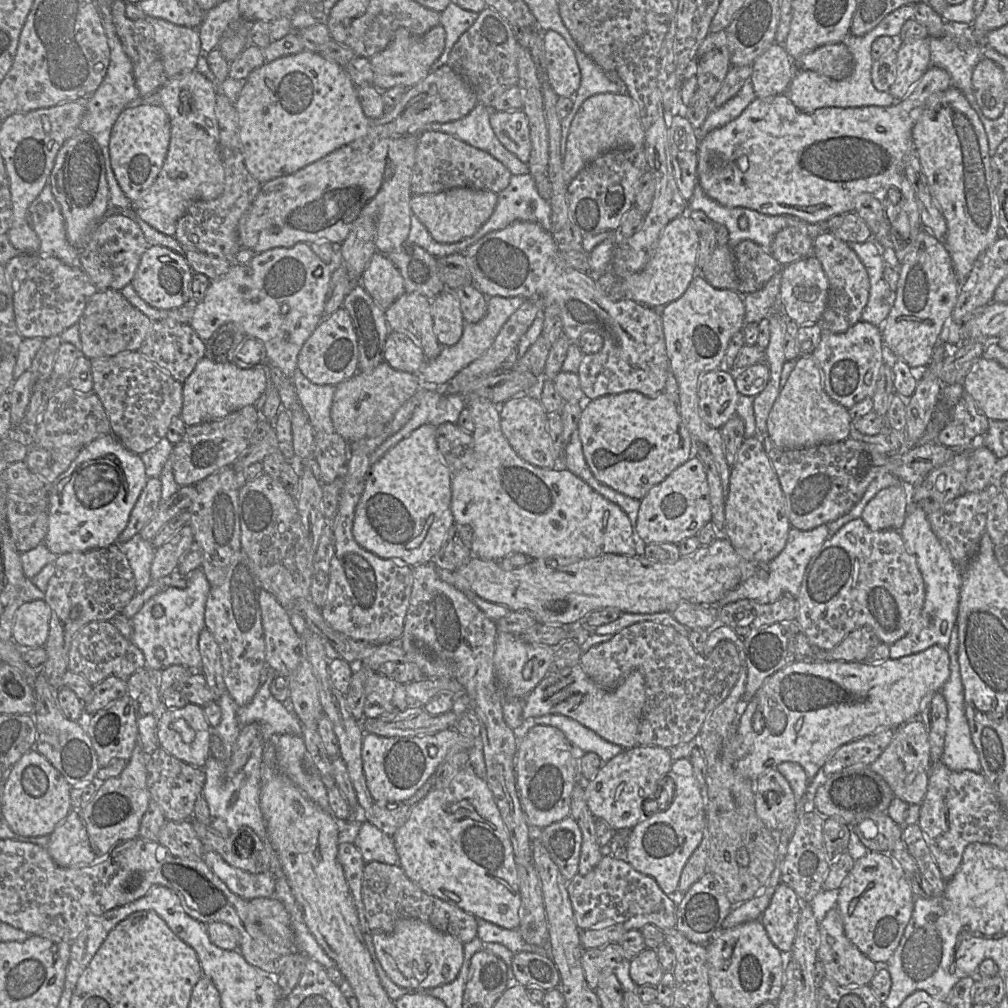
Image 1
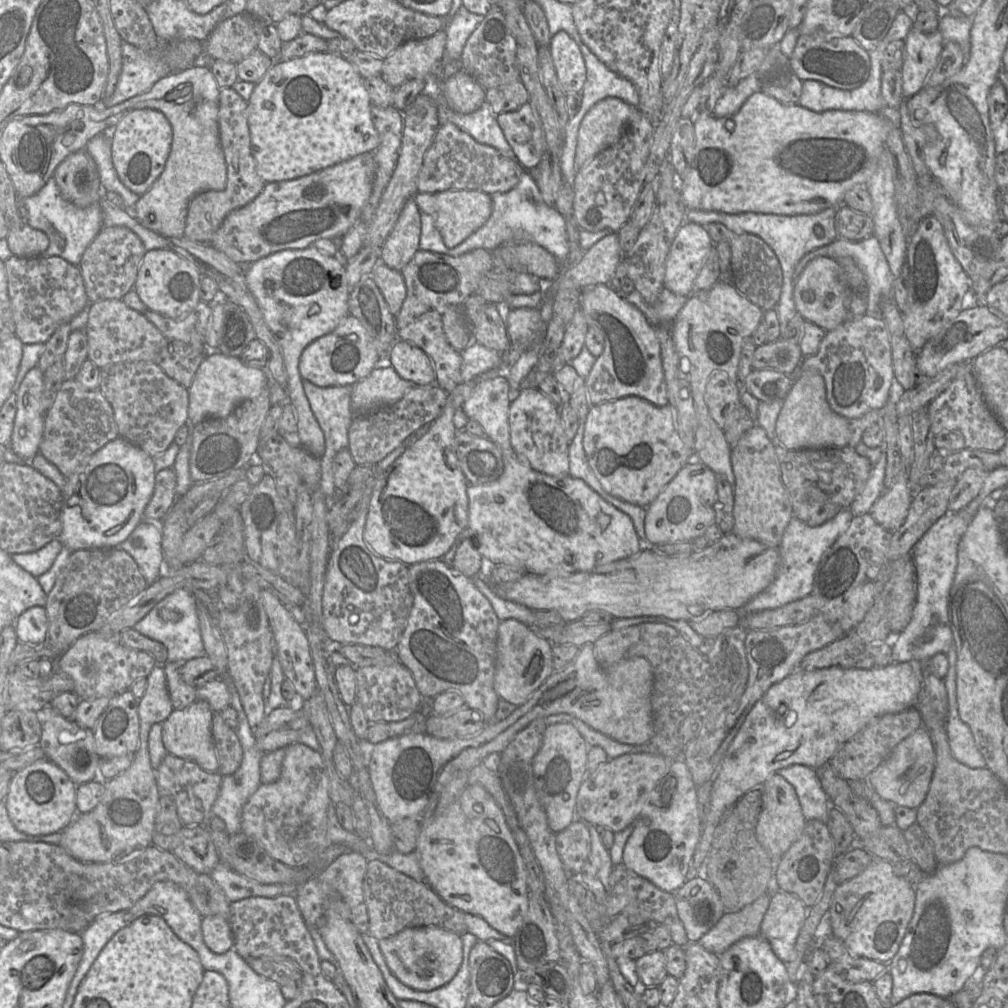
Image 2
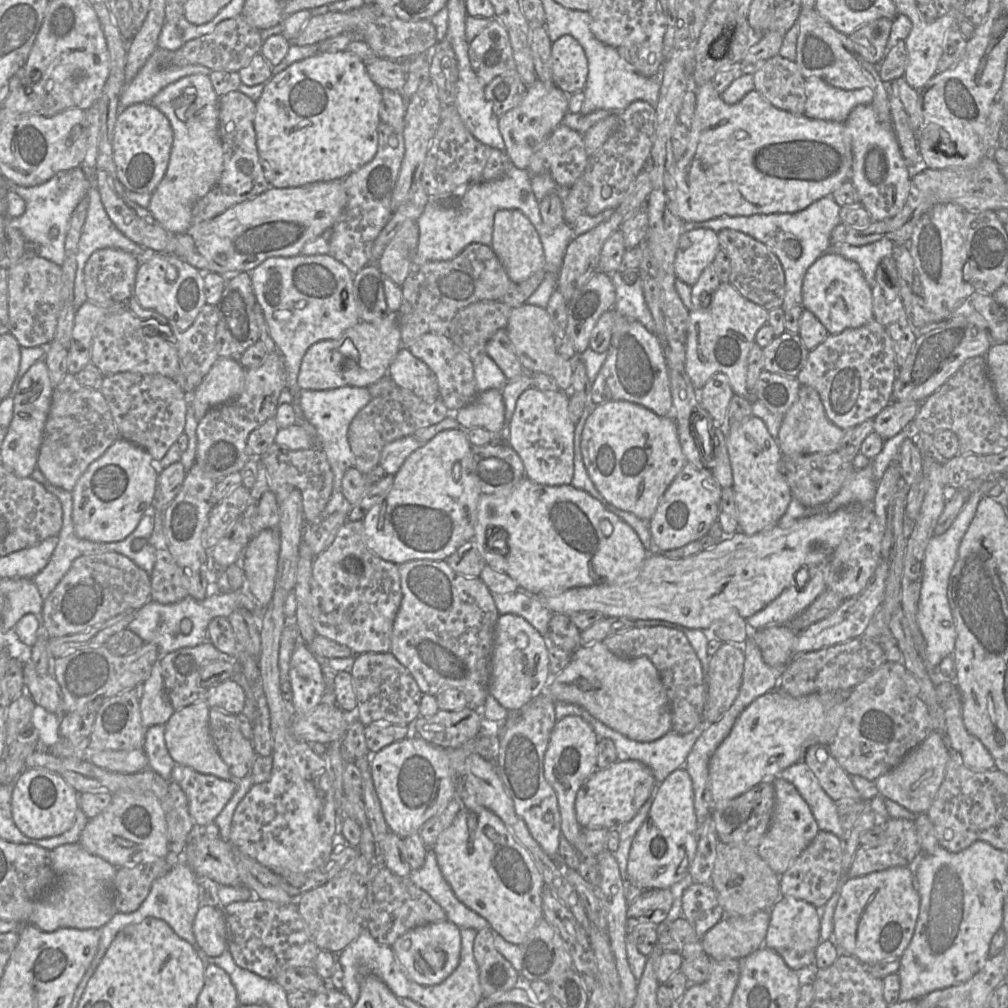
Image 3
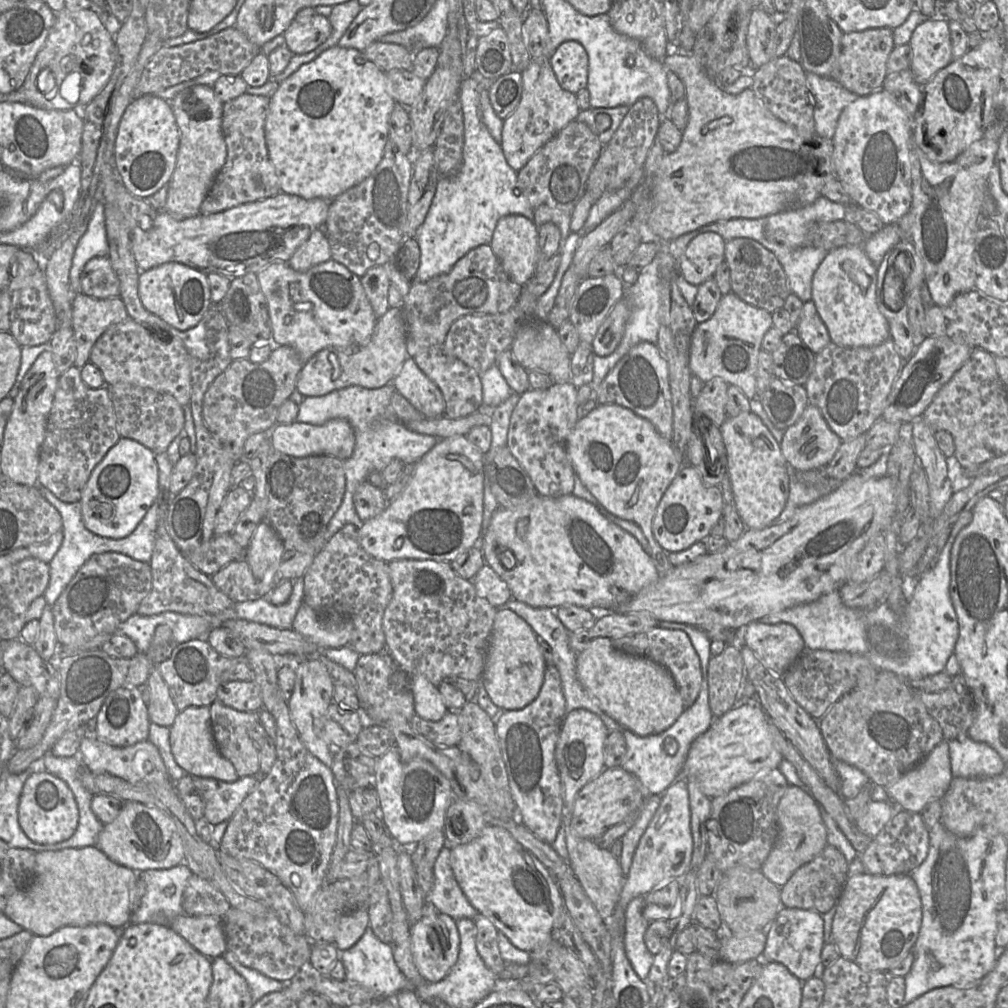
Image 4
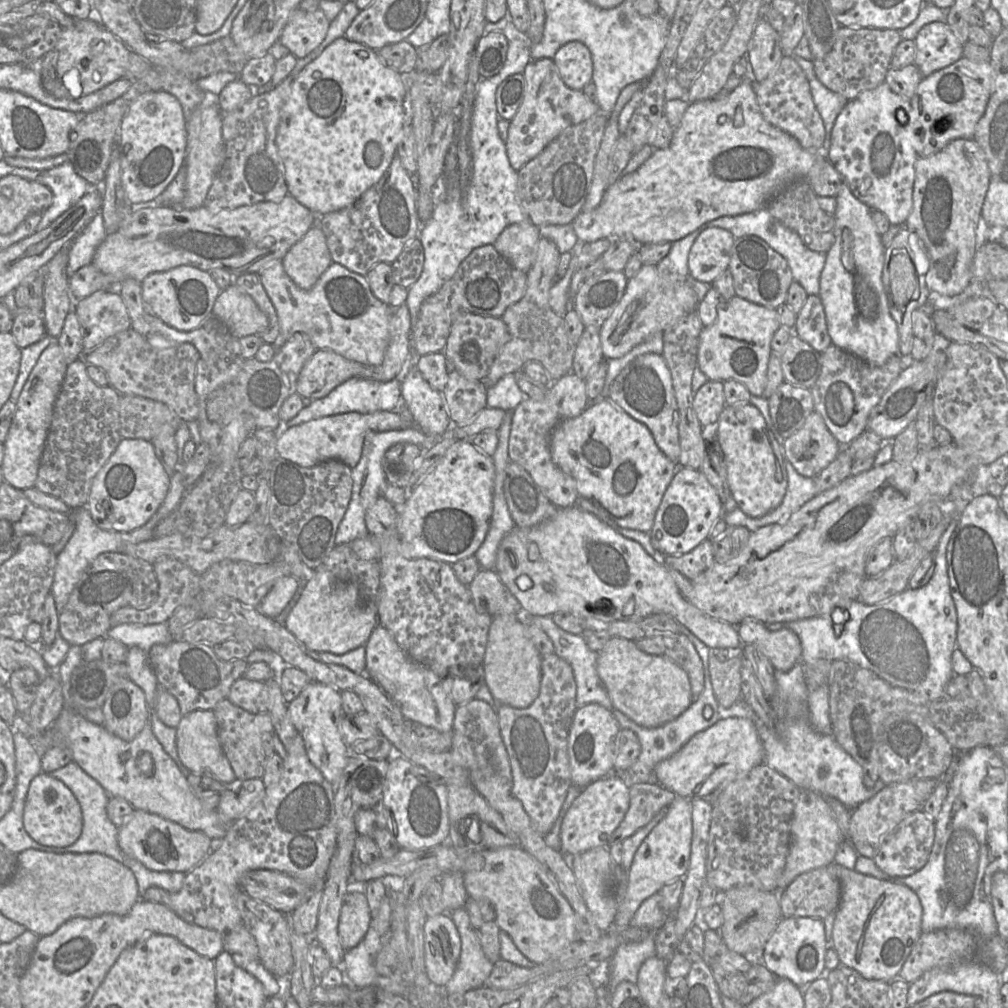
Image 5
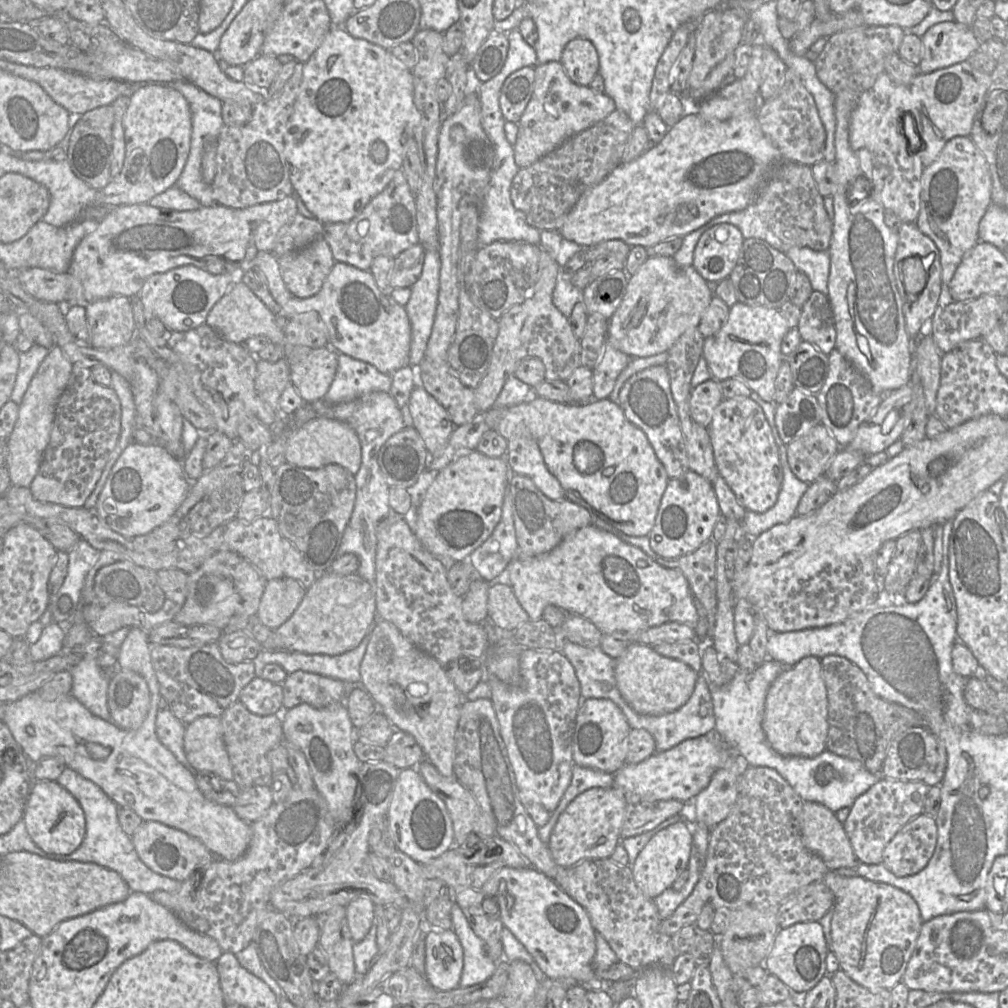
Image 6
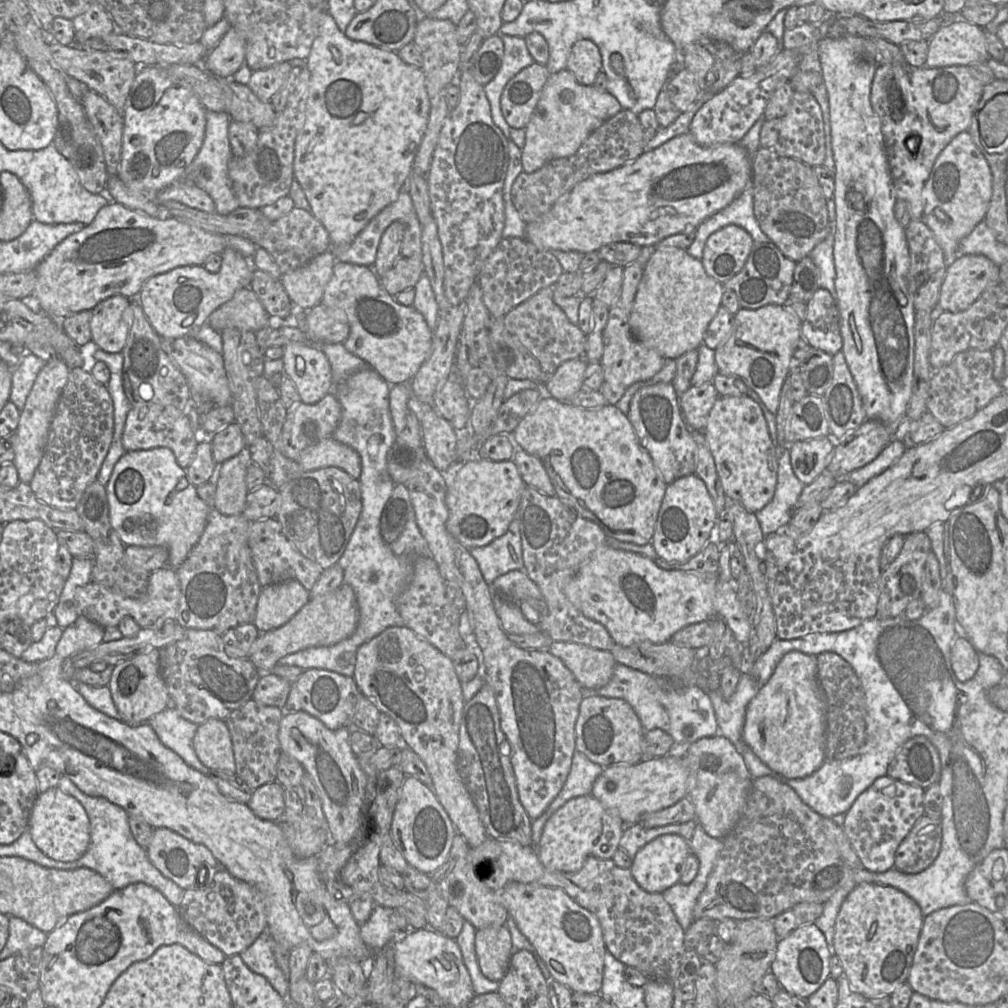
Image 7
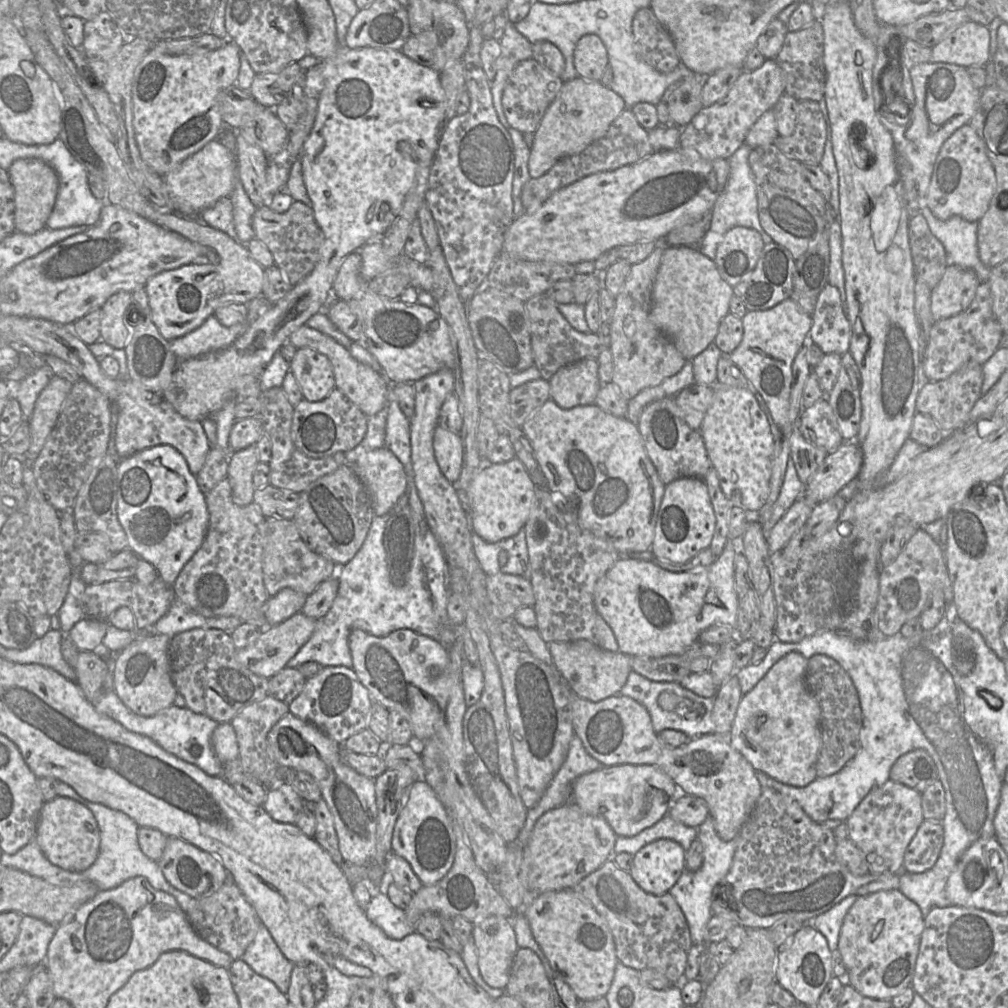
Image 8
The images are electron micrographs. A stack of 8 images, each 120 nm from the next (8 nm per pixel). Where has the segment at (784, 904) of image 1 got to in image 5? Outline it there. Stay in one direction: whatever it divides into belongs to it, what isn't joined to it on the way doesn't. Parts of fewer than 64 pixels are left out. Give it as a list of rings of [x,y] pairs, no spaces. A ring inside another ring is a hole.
[[[782,917],[762,951],[764,966],[777,978],[789,979],[803,995],[809,984],[826,973],[825,939],[823,920],[811,917]]]

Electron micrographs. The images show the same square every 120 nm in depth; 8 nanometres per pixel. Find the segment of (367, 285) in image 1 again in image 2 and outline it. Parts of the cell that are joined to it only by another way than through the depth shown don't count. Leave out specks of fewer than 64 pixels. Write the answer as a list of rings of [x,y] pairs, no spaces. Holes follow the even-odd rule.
[[[380,260],[370,275],[386,301],[390,313],[396,317],[406,297],[406,286],[402,273],[389,268]]]

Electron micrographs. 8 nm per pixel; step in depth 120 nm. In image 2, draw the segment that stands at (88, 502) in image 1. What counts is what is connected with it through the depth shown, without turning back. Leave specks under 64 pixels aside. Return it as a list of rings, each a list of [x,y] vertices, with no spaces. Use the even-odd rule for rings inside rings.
[[[121,437],[108,442],[91,455],[65,480],[61,491],[62,531],[59,540],[72,551],[83,549],[116,548],[124,542],[143,520],[144,510],[150,501],[155,485],[154,460],[146,452]]]

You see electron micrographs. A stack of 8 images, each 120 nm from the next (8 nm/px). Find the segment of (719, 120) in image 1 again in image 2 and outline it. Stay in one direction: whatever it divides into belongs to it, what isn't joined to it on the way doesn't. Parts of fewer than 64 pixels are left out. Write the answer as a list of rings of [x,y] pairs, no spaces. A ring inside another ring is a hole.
[[[754,73],[741,80],[737,85],[727,87],[717,101],[712,114],[715,117],[723,118],[736,113],[753,93],[760,91],[761,80]]]

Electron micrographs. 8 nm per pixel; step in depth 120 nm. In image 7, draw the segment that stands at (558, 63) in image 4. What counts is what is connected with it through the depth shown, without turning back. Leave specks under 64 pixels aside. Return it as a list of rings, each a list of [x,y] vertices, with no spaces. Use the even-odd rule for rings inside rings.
[[[590,39],[576,41],[568,55],[566,69],[582,85],[593,85],[602,68],[598,46]]]

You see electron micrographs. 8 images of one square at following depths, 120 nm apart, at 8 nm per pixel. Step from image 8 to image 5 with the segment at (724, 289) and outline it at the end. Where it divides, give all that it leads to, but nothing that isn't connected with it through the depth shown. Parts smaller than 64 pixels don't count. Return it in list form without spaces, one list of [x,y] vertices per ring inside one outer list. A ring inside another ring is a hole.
[[[642,265],[638,272],[627,280],[626,288],[620,301],[599,329],[604,359],[616,359],[624,356],[633,347],[642,343],[654,333],[665,331],[692,311],[696,311],[698,303],[698,297],[687,280],[675,285],[662,285],[656,265]]]

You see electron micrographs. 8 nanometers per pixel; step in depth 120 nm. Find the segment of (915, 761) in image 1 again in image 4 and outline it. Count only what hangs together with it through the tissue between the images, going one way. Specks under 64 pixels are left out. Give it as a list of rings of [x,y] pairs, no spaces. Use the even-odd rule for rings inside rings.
[[[943,739],[921,762],[884,788],[894,805],[905,811],[921,813],[929,802],[941,800],[948,790],[952,778],[949,744],[947,740]]]

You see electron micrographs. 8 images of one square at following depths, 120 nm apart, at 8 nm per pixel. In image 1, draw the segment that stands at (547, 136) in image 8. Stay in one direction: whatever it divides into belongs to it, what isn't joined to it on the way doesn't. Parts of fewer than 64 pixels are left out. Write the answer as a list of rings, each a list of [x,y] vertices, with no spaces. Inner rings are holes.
[[[522,109],[515,111],[491,110],[490,124],[503,146],[517,156],[520,161],[528,163],[531,140],[525,112]]]

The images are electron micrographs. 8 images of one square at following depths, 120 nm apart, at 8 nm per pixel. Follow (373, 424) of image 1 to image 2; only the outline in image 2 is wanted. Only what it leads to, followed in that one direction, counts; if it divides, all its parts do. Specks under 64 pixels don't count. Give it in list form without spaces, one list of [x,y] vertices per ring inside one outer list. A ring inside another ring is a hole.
[[[387,363],[378,365],[352,387],[354,417],[367,415],[398,402],[415,385],[402,379]]]

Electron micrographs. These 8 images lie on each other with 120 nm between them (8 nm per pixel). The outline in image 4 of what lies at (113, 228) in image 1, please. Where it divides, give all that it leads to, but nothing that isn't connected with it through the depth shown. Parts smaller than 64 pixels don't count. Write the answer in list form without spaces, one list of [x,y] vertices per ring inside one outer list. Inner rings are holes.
[[[107,256],[94,257],[85,264],[81,273],[81,293],[95,299],[119,297],[120,282]]]

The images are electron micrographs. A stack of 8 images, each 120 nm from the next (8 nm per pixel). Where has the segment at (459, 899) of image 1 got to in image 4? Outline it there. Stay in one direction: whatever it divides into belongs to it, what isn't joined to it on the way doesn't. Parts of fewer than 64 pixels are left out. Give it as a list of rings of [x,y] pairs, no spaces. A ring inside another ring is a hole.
[[[486,826],[474,840],[450,849],[450,863],[471,905],[515,948],[530,953],[553,940],[554,922],[565,910],[556,878],[508,830]]]

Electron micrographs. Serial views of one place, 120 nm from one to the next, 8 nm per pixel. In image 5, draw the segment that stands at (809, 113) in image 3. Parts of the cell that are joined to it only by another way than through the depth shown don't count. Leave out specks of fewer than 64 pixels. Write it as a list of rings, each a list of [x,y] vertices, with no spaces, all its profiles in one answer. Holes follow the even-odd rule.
[[[794,57],[796,63],[803,70],[810,86],[814,106],[819,113],[825,128],[825,138],[822,144],[822,156],[828,159],[831,144],[831,131],[835,119],[848,102],[843,96],[826,88],[814,73],[813,61],[801,57]]]

